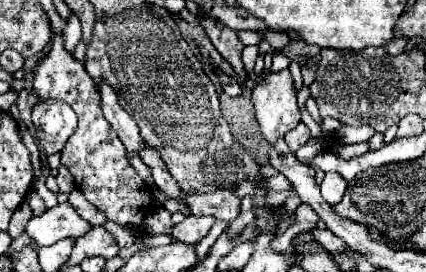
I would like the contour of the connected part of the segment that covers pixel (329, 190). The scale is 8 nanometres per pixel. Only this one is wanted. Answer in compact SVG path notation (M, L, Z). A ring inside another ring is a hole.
M325 174L325 180L321 182L321 196L325 198L325 202L329 202L331 206L339 204L345 190L347 190L345 178L341 178L339 174Z

